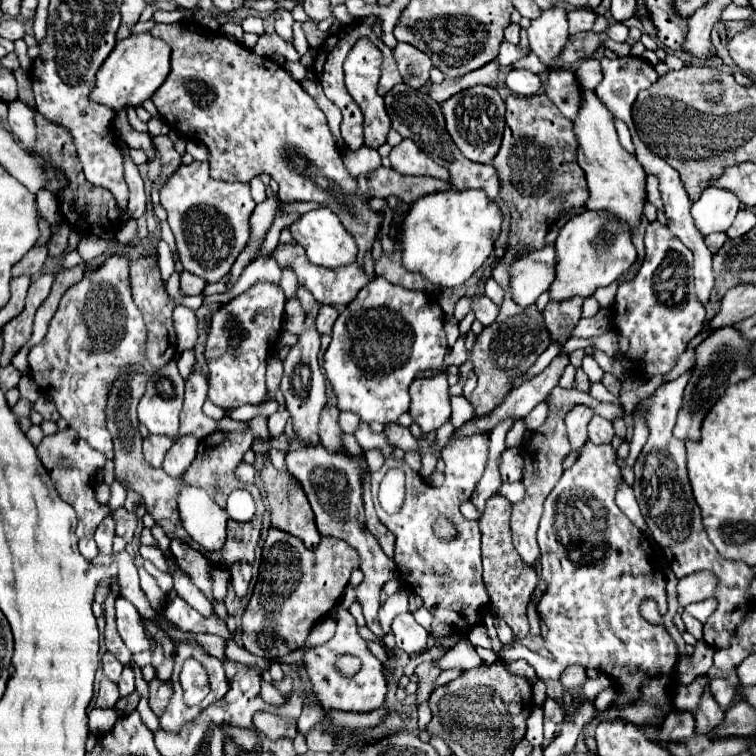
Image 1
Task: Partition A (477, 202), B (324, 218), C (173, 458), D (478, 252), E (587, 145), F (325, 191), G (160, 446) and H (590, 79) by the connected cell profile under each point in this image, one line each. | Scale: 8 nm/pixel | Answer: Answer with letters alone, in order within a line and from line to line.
A D
B
C
E
F
G
H

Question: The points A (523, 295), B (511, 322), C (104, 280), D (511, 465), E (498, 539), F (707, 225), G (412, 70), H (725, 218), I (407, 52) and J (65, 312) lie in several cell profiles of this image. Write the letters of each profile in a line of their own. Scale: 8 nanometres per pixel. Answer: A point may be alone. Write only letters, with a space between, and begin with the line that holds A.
A
B
C J
D
E
F H
G I

